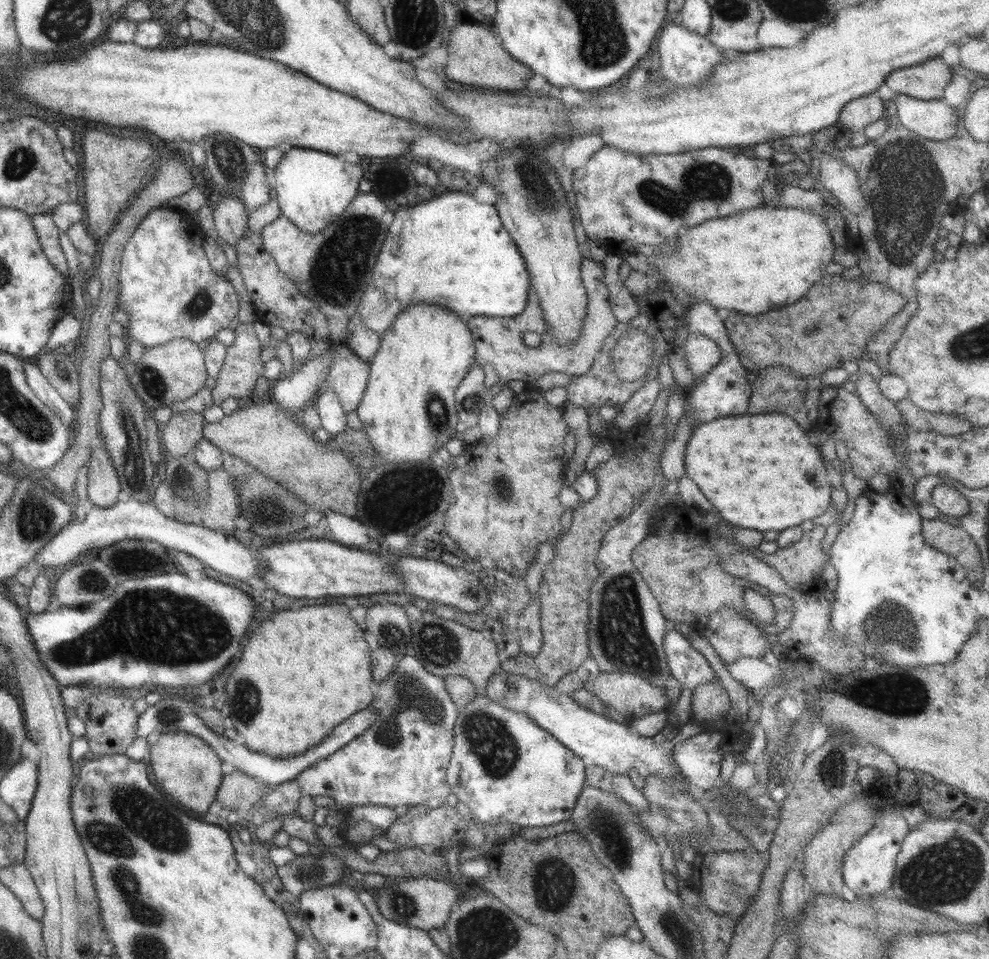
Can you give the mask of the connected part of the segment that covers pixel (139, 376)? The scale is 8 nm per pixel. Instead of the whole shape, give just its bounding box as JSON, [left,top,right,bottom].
[129,339,207,408]

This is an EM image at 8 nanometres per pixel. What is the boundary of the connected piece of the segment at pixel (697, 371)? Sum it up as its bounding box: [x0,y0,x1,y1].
[681,331,721,381]

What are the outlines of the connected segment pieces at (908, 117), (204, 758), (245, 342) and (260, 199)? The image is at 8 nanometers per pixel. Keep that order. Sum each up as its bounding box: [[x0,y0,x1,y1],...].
[[894,94,958,142],[146,732,225,812],[211,324,263,405],[239,151,273,215]]

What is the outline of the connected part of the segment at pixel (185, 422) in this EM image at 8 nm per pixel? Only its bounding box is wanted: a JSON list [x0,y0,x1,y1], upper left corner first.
[160,410,203,459]

